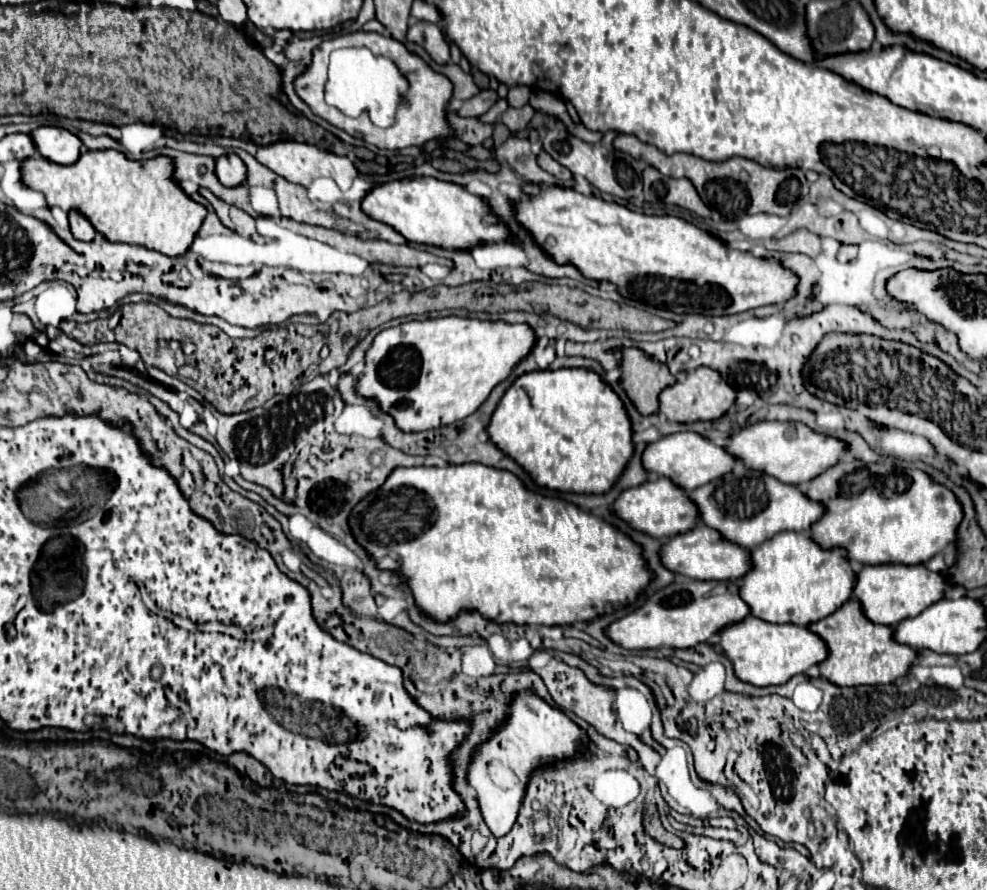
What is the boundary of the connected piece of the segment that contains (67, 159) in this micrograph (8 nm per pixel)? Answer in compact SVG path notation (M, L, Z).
M38 127L30 133L30 137L42 157L60 165L76 163L84 147L74 133L62 127Z

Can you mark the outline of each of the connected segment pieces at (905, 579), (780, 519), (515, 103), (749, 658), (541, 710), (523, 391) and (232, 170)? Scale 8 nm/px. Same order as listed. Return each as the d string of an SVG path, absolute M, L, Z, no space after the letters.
M866 565L858 573L858 583L854 595L860 599L866 617L882 625L898 625L906 617L920 615L926 607L938 603L946 589L950 587L950 577L930 571L924 565Z
M738 463L728 475L690 491L688 495L698 503L702 521L708 527L746 549L760 547L766 539L772 539L782 531L810 531L826 513L824 503L812 501L798 485L782 483L776 477L744 467L742 463Z
M516 85L516 87L510 87L508 89L508 103L512 107L522 107L528 103L528 97L530 97L530 89L526 85Z
M748 615L742 623L726 627L726 631L720 631L720 645L728 659L734 663L738 679L758 687L784 685L790 677L800 675L828 659L826 641L820 635L812 633L808 627L800 627L794 623L776 625L754 615Z
M524 689L512 695L506 721L486 741L476 745L466 773L468 785L476 789L482 817L494 835L506 835L514 825L530 773L536 767L574 755L582 749L584 739L584 731L560 709L538 697L536 691Z
M590 369L532 371L518 377L504 393L488 425L494 445L516 459L540 487L570 493L606 493L622 477L634 455L632 423L622 399Z
M234 153L216 157L214 171L216 171L218 181L226 187L236 187L236 185L246 183L246 167L244 167L242 159L238 159L238 155L234 155Z

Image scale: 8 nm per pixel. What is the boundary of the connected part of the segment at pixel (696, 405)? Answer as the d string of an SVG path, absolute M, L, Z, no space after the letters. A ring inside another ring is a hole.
M698 367L688 371L678 383L662 391L660 395L660 413L668 417L668 421L692 423L692 421L712 421L720 419L732 405L736 403L736 389L728 385L728 381L710 367Z

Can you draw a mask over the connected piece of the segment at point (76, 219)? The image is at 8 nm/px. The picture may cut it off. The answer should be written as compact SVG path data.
M72 209L68 213L68 219L70 219L70 229L72 229L72 235L80 241L92 241L94 235L96 235L96 229L92 227L92 223L82 215L78 213L76 209Z

